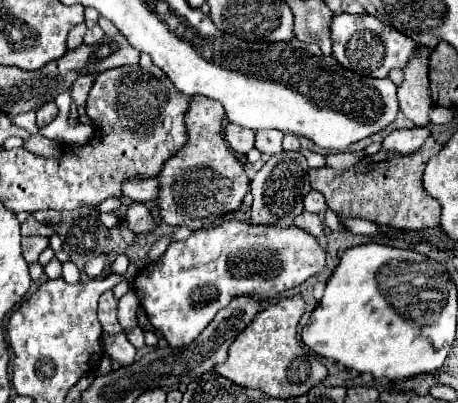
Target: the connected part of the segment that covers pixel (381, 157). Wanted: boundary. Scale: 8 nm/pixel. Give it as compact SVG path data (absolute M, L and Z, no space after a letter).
M428 138L416 152L400 154L380 150L376 154L366 154L356 166L336 172L330 166L314 168L308 172L312 190L324 194L326 204L336 214L358 216L376 224L388 224L400 230L422 230L440 224L440 204L428 196L422 188L422 172L430 156L438 154L442 142Z

